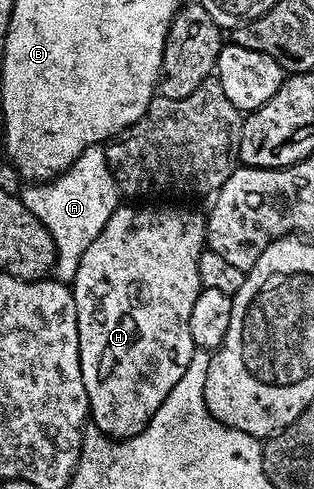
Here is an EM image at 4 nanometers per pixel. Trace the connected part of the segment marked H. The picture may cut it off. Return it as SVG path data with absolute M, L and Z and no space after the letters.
M119 206L107 218L107 226L99 230L99 238L83 250L79 270L72 282L73 297L75 298L75 310L77 311L77 325L79 326L79 358L81 359L81 377L83 386L87 390L89 399L89 414L94 427L101 433L114 440L128 440L129 437L139 434L151 422L155 410L163 406L163 398L171 394L175 382L183 378L183 370L191 366L191 358L195 351L191 342L191 306L195 306L195 298L201 293L199 282L199 262L202 252L206 251L205 242L205 221L206 217L189 208L125 208Z

